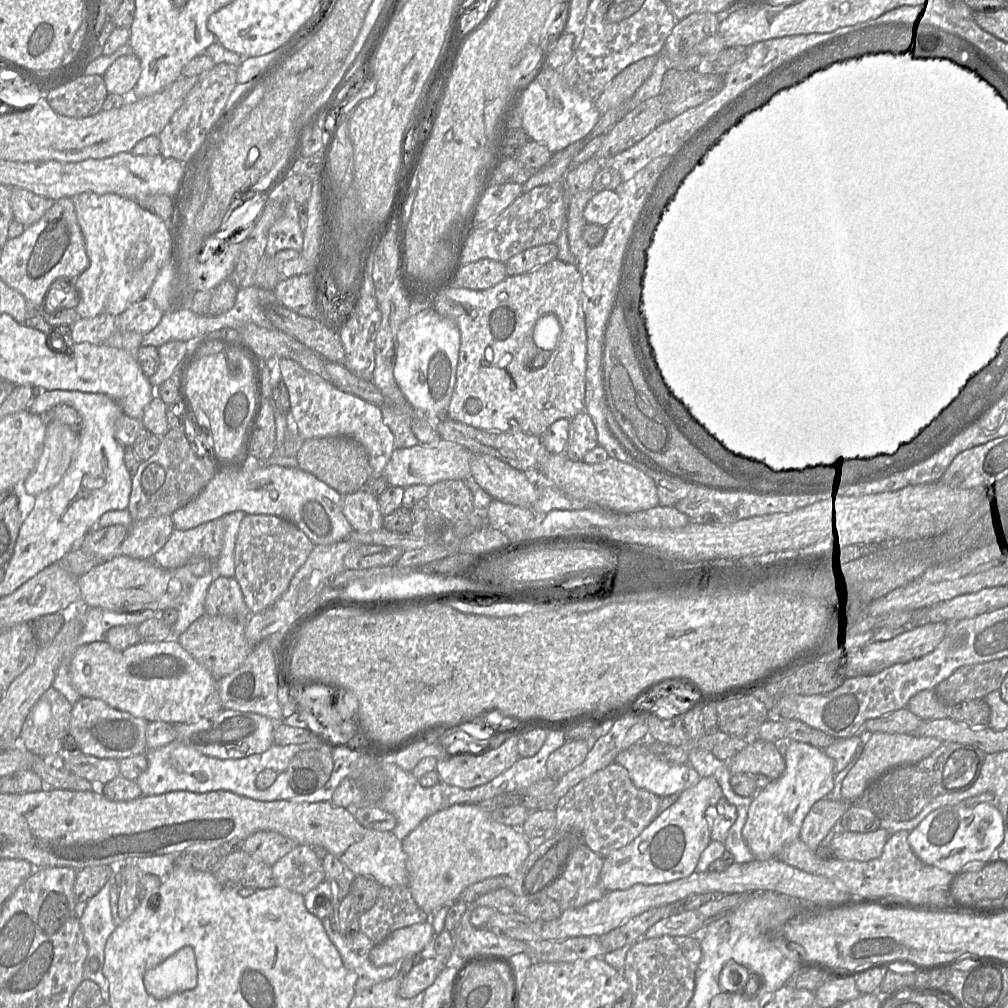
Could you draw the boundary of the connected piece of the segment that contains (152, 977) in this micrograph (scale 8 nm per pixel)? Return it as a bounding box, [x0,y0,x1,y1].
[144,946,198,999]

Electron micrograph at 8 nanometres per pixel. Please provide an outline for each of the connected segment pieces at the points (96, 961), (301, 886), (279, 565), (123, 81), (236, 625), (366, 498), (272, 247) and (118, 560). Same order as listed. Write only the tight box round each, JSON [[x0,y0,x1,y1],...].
[[79,880,115,1004],[272,845,326,896],[234,514,314,613],[102,53,140,95],[177,613,254,679],[342,488,383,532],[265,199,303,257],[78,556,181,612]]

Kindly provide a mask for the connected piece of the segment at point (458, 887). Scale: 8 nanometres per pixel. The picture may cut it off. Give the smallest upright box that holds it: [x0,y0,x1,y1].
[402,804,530,916]

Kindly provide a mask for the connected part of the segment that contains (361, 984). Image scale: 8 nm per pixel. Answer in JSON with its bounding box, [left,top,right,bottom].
[321,918,398,993]

